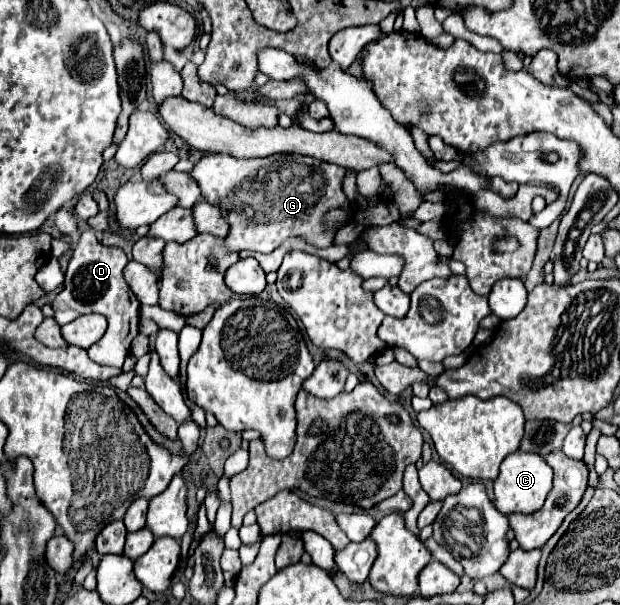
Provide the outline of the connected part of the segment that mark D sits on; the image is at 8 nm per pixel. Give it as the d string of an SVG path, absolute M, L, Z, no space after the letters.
M93 228L85 230L77 246L73 248L73 256L65 272L63 290L57 294L55 302L51 304L55 310L57 324L67 324L69 316L81 316L89 312L103 314L109 322L109 328L105 336L89 348L89 358L97 364L117 366L117 368L123 366L131 350L131 342L139 334L139 306L141 304L123 278L125 264L127 264L127 256L119 246L105 246L97 240Z

